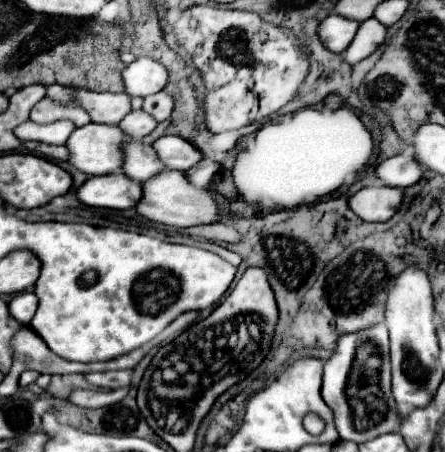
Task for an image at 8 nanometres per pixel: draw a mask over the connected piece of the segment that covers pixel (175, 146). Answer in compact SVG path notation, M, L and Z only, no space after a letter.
M163 136L153 144L153 148L167 168L181 170L181 172L187 172L203 158L197 146L193 146L189 140L179 136Z

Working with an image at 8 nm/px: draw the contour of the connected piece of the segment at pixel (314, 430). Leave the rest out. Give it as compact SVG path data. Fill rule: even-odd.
M307 414L305 420L303 420L303 426L309 434L321 434L323 428L325 428L323 420L319 420L319 416L315 416L315 414Z

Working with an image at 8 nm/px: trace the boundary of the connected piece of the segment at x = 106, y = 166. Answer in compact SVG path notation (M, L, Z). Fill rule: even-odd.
M95 124L75 128L67 140L71 152L69 164L89 176L103 176L117 172L123 166L123 146L131 136L121 132L119 124Z

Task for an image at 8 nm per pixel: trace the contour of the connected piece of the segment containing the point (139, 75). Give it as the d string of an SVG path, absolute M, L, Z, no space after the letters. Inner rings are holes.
M137 58L123 70L125 92L131 96L145 98L155 92L161 92L167 84L167 78L169 74L165 66L153 58Z

